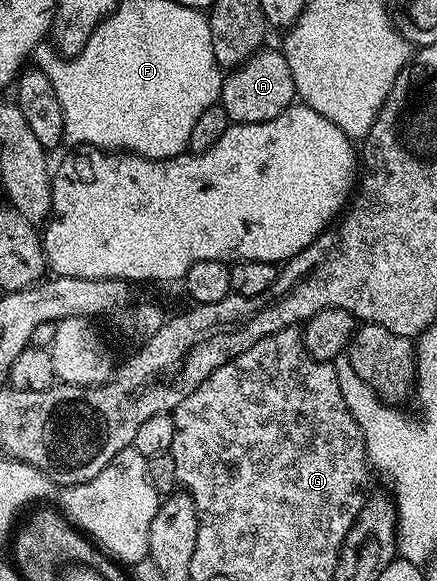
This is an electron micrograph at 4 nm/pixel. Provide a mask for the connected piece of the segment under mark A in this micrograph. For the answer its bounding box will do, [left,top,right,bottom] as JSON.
[218,47,296,125]

